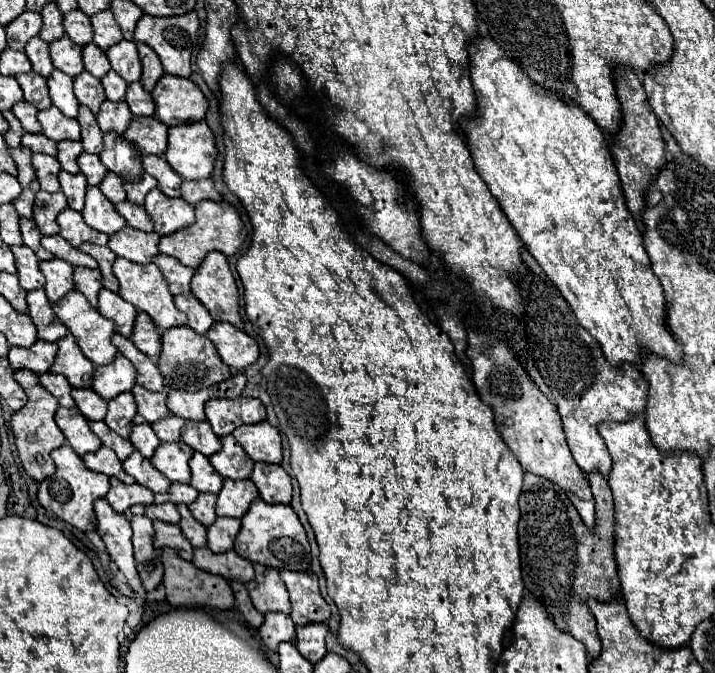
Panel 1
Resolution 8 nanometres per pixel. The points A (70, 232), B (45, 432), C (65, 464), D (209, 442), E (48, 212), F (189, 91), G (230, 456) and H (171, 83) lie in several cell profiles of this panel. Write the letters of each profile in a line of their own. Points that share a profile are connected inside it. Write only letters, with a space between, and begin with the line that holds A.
A
B
C
D
E
F H
G

